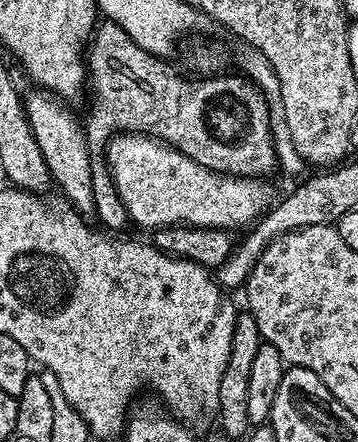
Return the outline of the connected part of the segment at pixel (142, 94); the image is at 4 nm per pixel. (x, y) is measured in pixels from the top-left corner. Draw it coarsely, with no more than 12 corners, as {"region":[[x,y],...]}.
{"region":[[108,19],[87,53],[90,157],[124,131],[231,177],[278,168],[248,76],[188,81]]}

